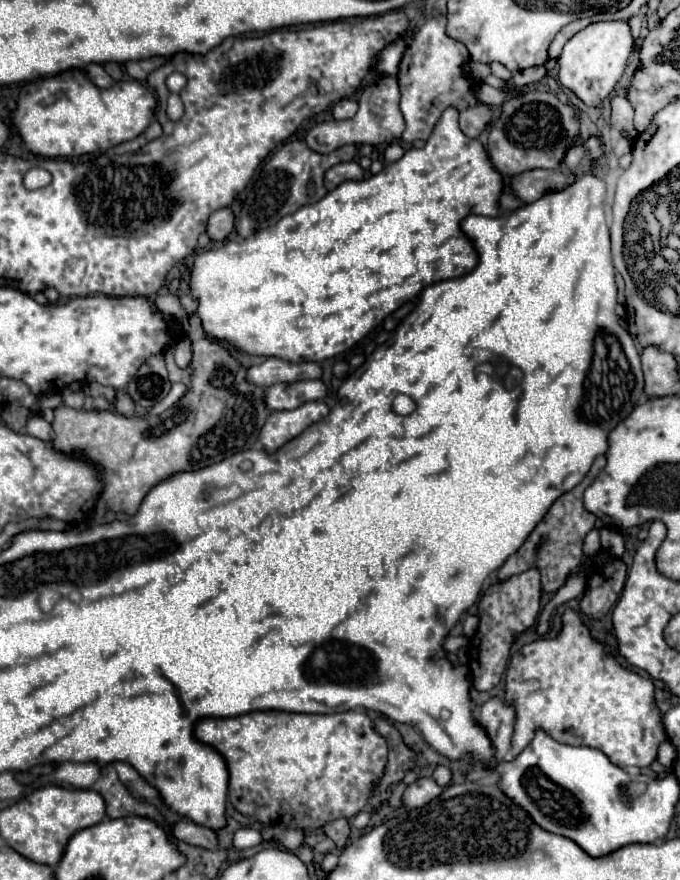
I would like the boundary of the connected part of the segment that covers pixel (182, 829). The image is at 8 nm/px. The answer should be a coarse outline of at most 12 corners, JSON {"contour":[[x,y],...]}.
{"contour":[[177,821],[171,833],[189,845],[217,849],[217,833],[191,821]]}

